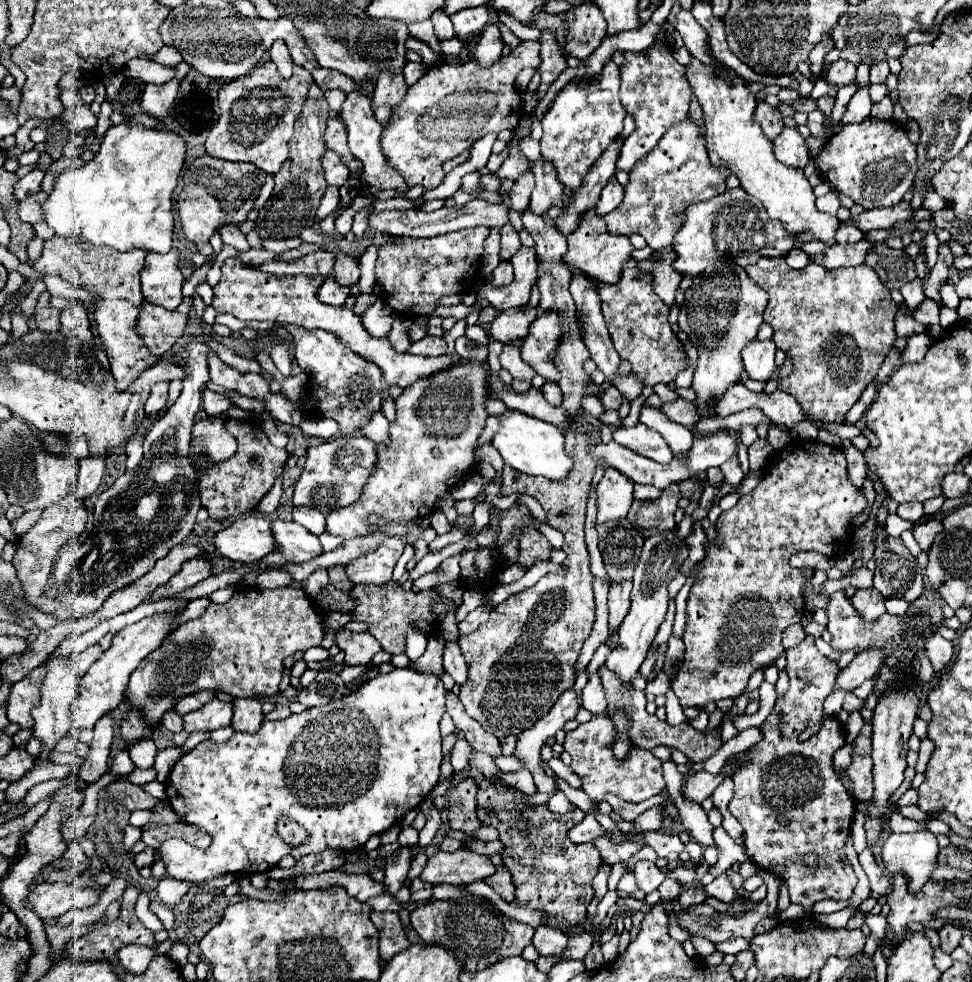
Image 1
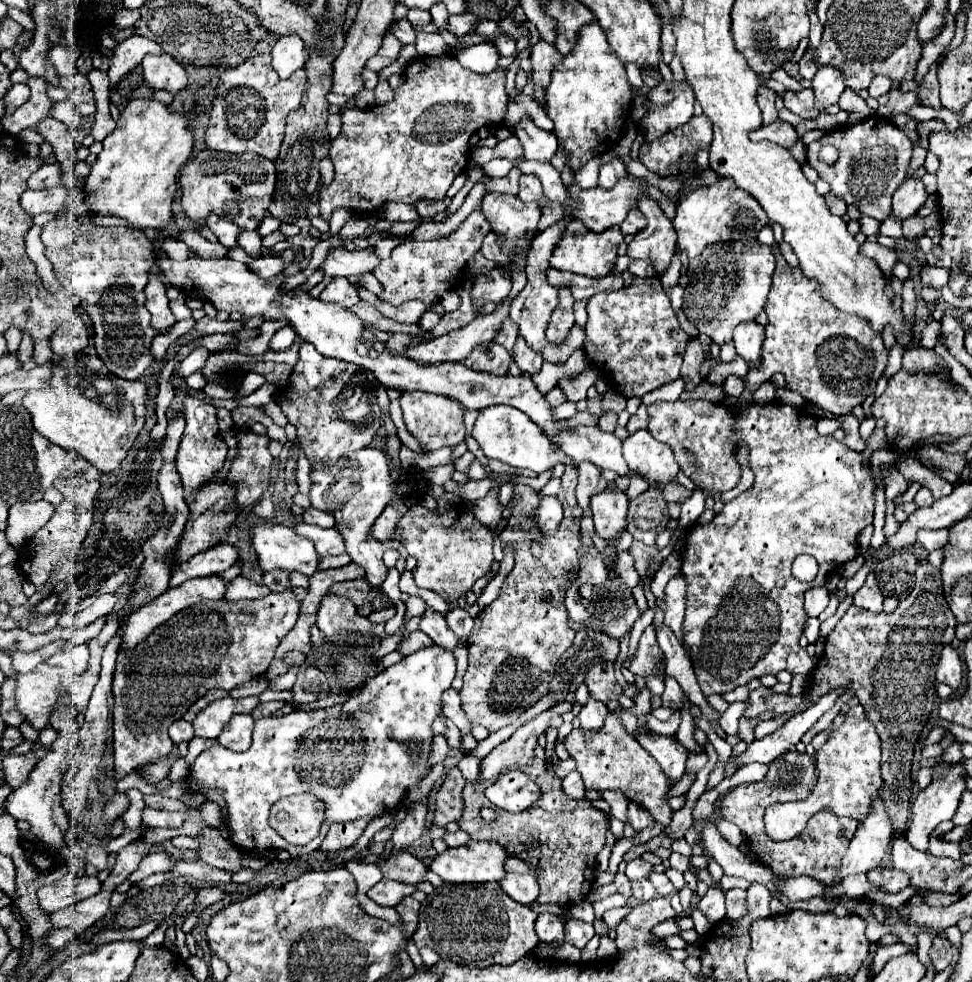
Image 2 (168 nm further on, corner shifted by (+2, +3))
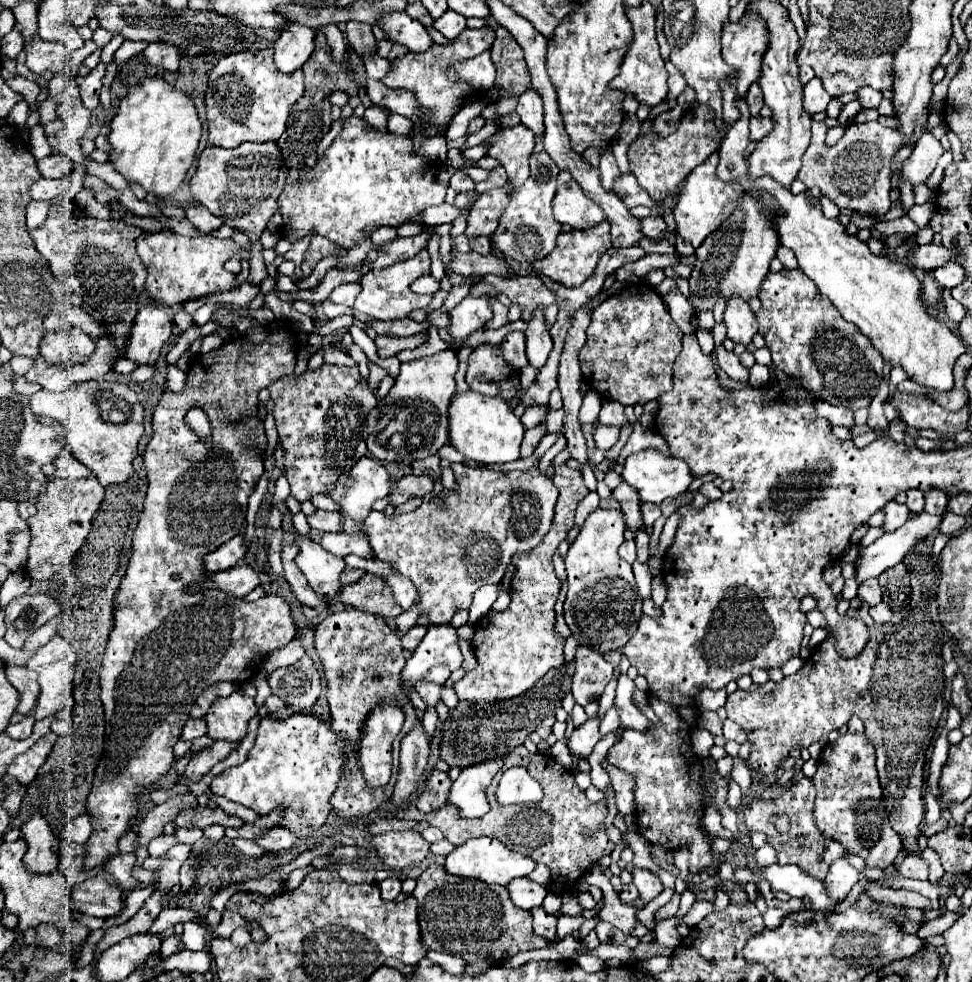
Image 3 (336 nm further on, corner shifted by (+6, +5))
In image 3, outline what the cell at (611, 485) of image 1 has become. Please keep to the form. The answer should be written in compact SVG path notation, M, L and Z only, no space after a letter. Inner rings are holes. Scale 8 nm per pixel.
M597 507L587 517L579 537L569 547L569 553L565 557L567 581L569 581L569 591L567 591L567 599L565 599L565 605L563 605L565 607L565 621L571 629L571 633L579 637L581 645L597 649L599 653L621 649L631 639L633 631L637 629L639 617L643 615L641 613L641 599L637 595L637 585L635 585L635 579L633 579L631 565L617 555L619 545L625 541L623 531L625 531L625 521L623 521L621 511Z

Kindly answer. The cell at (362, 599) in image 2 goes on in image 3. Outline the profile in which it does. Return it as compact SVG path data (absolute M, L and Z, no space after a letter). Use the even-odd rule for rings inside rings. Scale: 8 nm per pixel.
M365 573L357 583L341 585L339 601L383 619L395 619L403 613L393 597L389 583L373 573Z

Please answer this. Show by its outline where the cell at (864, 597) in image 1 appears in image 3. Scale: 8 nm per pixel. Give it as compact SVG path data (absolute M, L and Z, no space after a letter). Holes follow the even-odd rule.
M867 579L867 581L863 581L863 583L859 585L859 597L861 597L865 603L869 603L871 607L877 605L877 603L881 603L881 589L879 589L877 579Z

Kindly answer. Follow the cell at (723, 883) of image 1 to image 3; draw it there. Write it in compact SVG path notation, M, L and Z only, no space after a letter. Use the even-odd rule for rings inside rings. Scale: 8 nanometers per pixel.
M695 901L695 905L689 909L689 913L683 917L681 923L685 923L687 927L695 927L711 911L713 911L713 901Z

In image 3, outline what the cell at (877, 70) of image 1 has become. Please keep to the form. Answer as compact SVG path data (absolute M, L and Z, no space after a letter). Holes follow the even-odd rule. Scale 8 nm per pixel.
M863 87L861 91L857 91L857 95L859 95L857 99L859 99L859 103L861 103L863 109L877 107L877 105L881 103L881 99L883 99L881 91L875 91L875 89L871 89L871 87Z

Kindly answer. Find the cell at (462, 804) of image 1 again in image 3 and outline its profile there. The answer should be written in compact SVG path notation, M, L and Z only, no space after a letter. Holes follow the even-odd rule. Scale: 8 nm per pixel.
M433 771L425 789L423 789L423 793L417 799L417 809L425 815L441 809L449 799L451 785L453 785L453 781L445 771Z

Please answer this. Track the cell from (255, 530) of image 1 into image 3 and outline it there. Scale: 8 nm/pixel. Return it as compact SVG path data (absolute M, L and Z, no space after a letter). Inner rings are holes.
M295 533L295 545L299 547L299 553L295 557L297 567L305 573L309 585L319 595L325 595L327 599L331 599L341 587L339 575L345 569L343 559L337 555L331 555L319 543L299 533Z

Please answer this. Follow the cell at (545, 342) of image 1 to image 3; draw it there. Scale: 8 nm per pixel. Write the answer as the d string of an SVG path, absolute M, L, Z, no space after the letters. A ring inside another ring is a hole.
M511 331L505 341L503 341L503 355L505 361L513 367L513 369L523 369L529 361L525 355L525 335L521 331Z

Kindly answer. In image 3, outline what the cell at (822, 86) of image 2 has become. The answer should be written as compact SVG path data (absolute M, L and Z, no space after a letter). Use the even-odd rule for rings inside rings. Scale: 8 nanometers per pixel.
M813 77L809 83L803 87L803 107L809 111L809 115L821 113L827 109L827 103L831 101L831 95L823 89L823 83L819 77Z

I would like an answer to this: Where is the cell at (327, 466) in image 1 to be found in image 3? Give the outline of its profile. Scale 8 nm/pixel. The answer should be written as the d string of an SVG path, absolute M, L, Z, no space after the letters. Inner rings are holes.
M365 455L361 457L353 469L349 471L349 475L341 477L335 481L333 489L331 489L331 499L339 505L339 515L343 519L343 533L353 533L353 535L365 535L365 531L361 529L361 523L365 521L365 517L371 513L371 507L377 499L385 497L389 493L389 473L387 469L373 457L373 455Z

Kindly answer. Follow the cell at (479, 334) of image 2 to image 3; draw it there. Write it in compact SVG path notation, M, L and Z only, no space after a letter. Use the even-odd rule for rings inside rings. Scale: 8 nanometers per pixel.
M451 349L401 363L401 373L395 387L369 415L369 453L385 461L419 461L435 455L437 449L449 443L449 403L456 392L454 375L459 365L457 353Z

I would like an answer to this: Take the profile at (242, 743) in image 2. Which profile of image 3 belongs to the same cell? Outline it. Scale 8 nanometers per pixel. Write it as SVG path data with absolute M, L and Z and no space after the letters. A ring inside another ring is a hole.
M213 741L209 747L203 747L195 757L189 761L185 775L189 775L193 781L199 781L205 773L211 771L211 767L219 761L223 761L231 751L239 747L237 741Z

